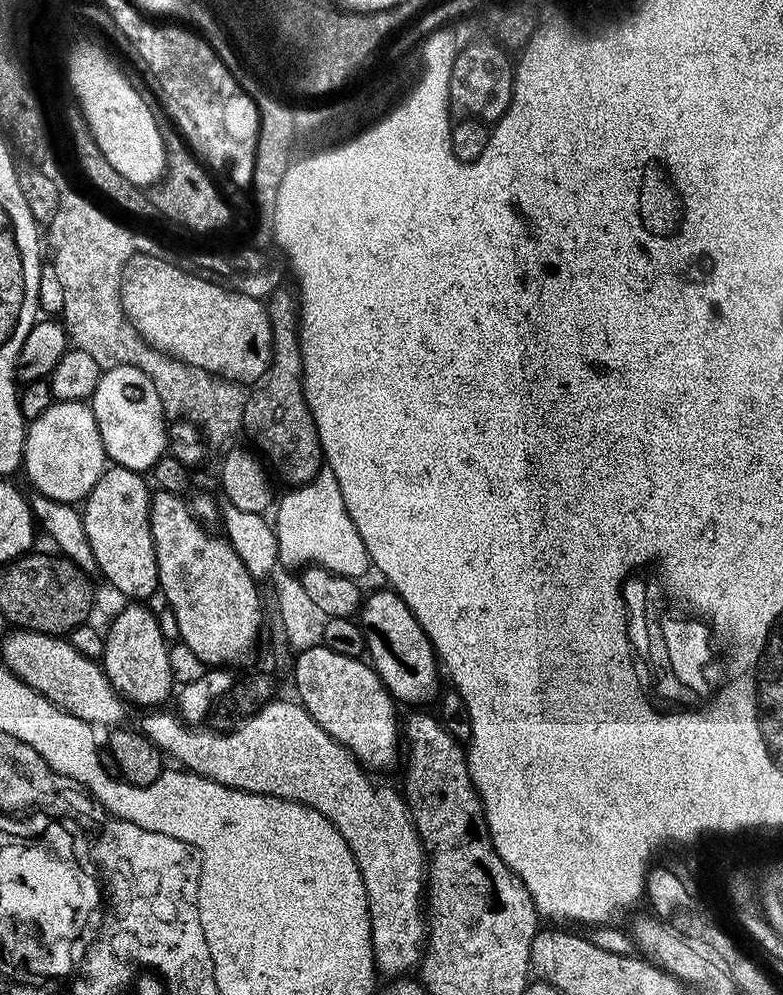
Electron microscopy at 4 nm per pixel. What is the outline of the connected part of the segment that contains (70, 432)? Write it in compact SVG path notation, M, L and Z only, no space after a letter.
M79 400L53 402L50 410L27 425L24 437L23 471L28 471L32 488L67 504L83 501L106 467L102 438L91 407Z

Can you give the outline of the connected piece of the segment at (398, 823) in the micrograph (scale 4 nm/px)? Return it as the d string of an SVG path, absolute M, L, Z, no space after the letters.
M273 698L249 720L239 721L233 732L211 732L208 726L189 726L175 711L165 710L149 711L138 728L161 753L168 755L169 752L180 763L177 765L198 773L205 780L213 780L235 792L293 800L318 810L322 818L329 820L338 834L346 838L346 846L350 846L366 886L376 971L383 975L385 972L391 978L403 977L419 965L426 947L426 853L424 843L412 825L408 805L397 789L395 792L388 784L375 784L364 765L330 738L330 734L310 718L303 704L280 699Z

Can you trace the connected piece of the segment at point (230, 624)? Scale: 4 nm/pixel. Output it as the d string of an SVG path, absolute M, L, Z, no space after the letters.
M159 490L152 492L150 534L158 566L159 591L162 596L164 592L163 603L172 608L177 619L179 643L190 646L205 666L232 666L239 656L251 650L260 632L264 616L260 613L260 592L256 589L258 580L251 576L226 539L211 536L208 532L211 531L193 518L189 505L181 497Z

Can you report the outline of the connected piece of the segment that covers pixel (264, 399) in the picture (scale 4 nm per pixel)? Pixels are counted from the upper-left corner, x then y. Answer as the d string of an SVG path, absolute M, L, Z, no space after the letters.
M278 288L266 300L272 331L272 361L267 376L255 389L257 392L253 391L246 402L242 432L260 447L259 455L266 458L273 473L276 471L288 483L286 485L297 486L310 482L319 474L324 464L324 451L304 393L298 296L295 291Z

